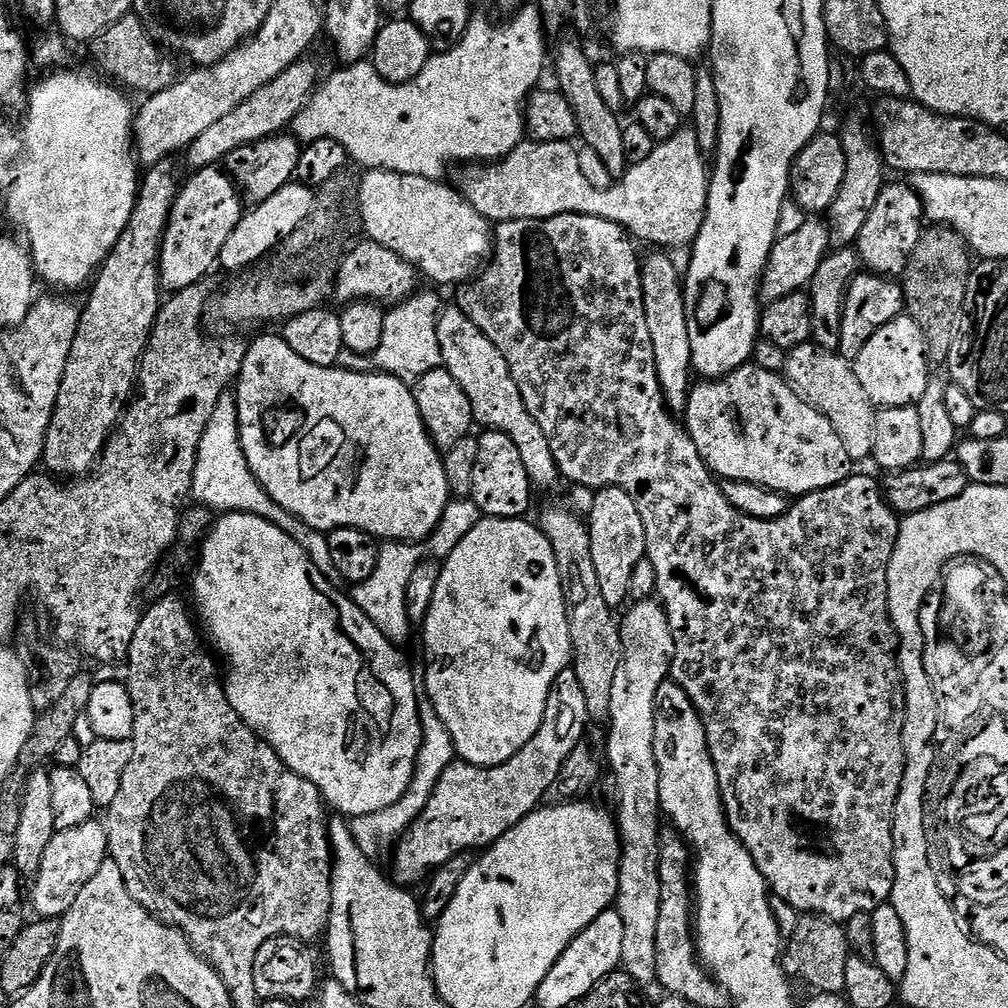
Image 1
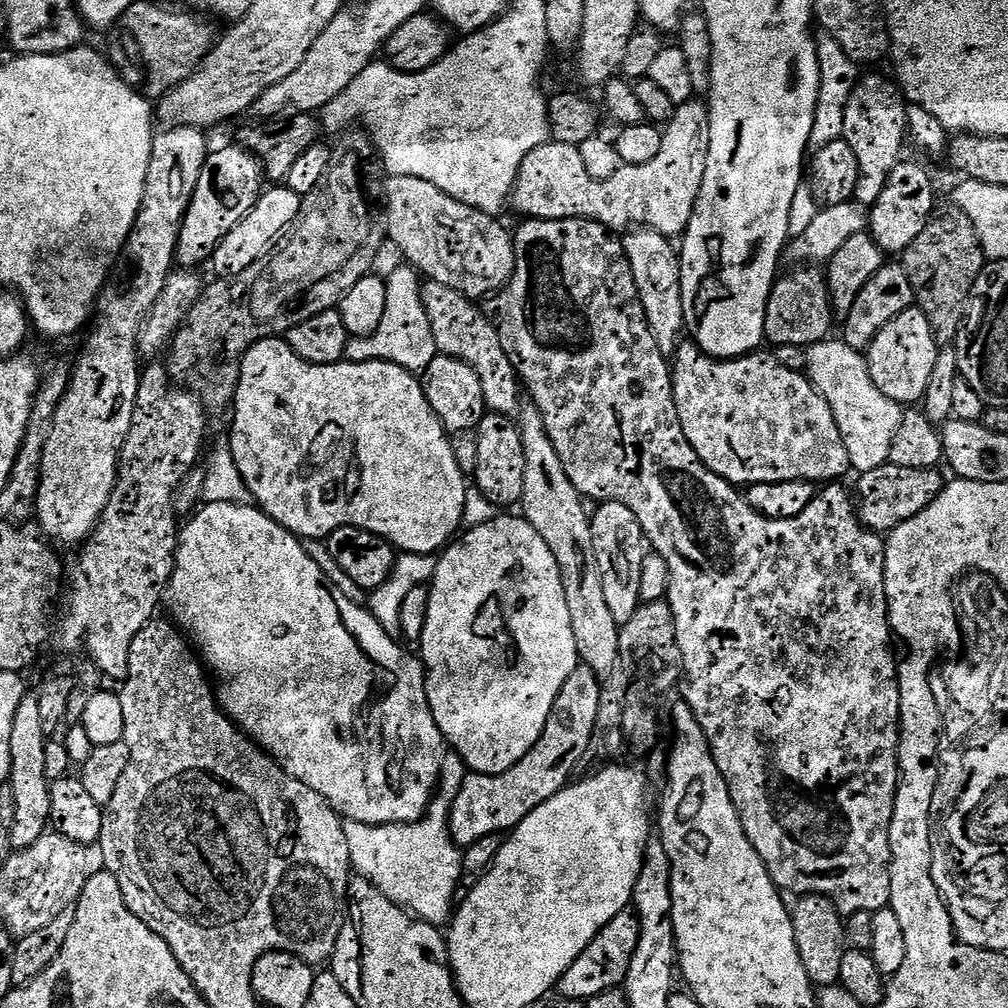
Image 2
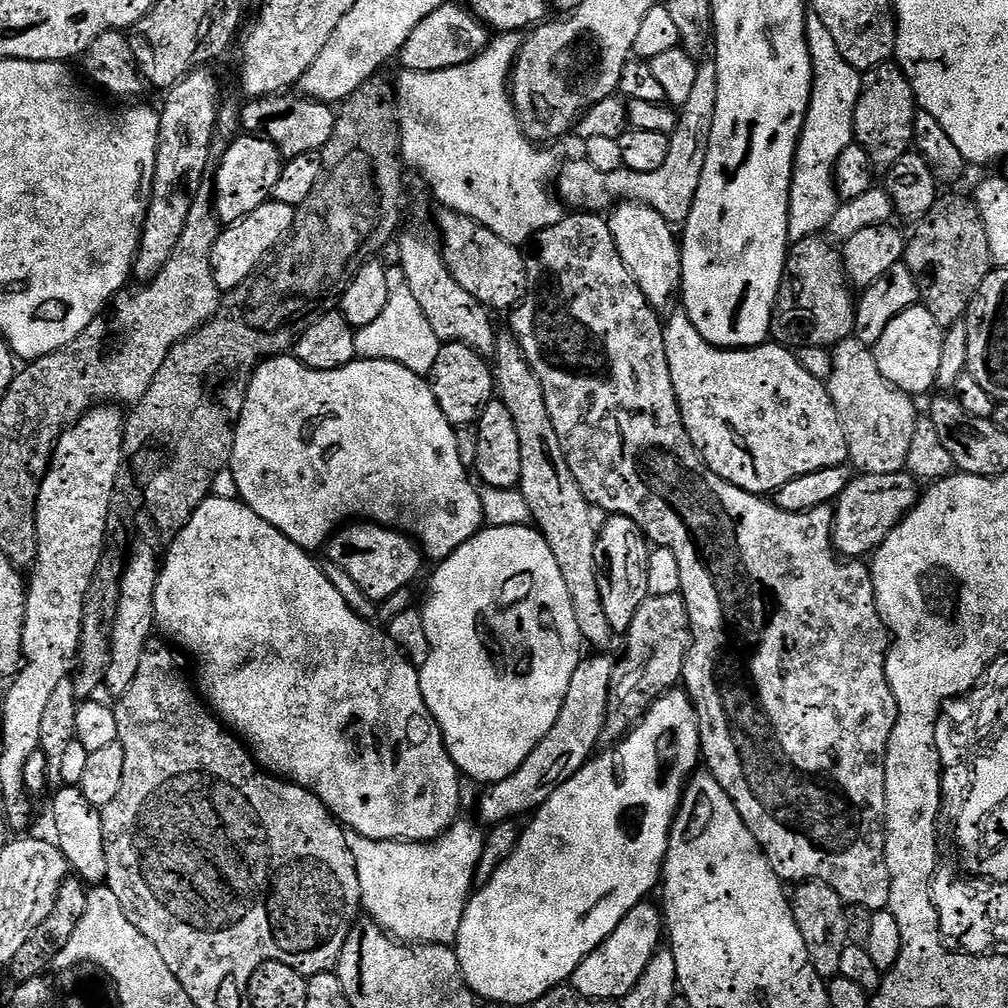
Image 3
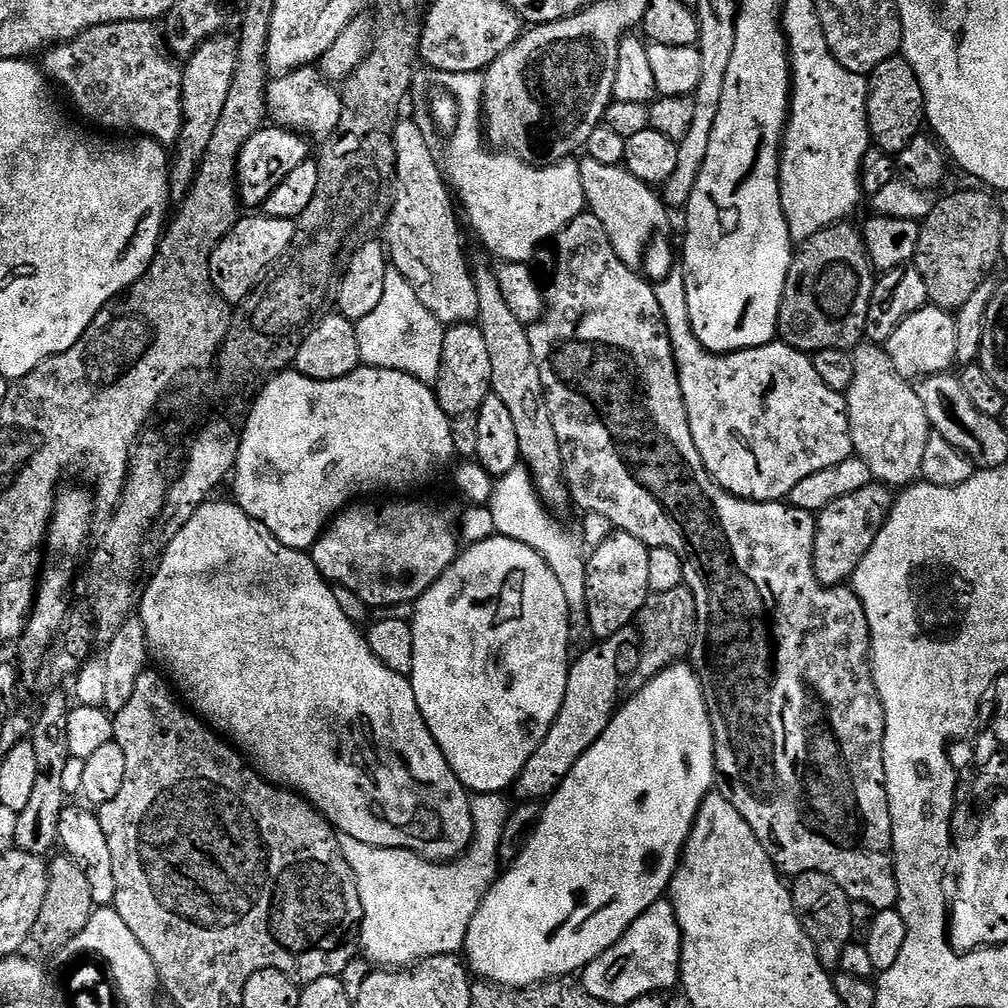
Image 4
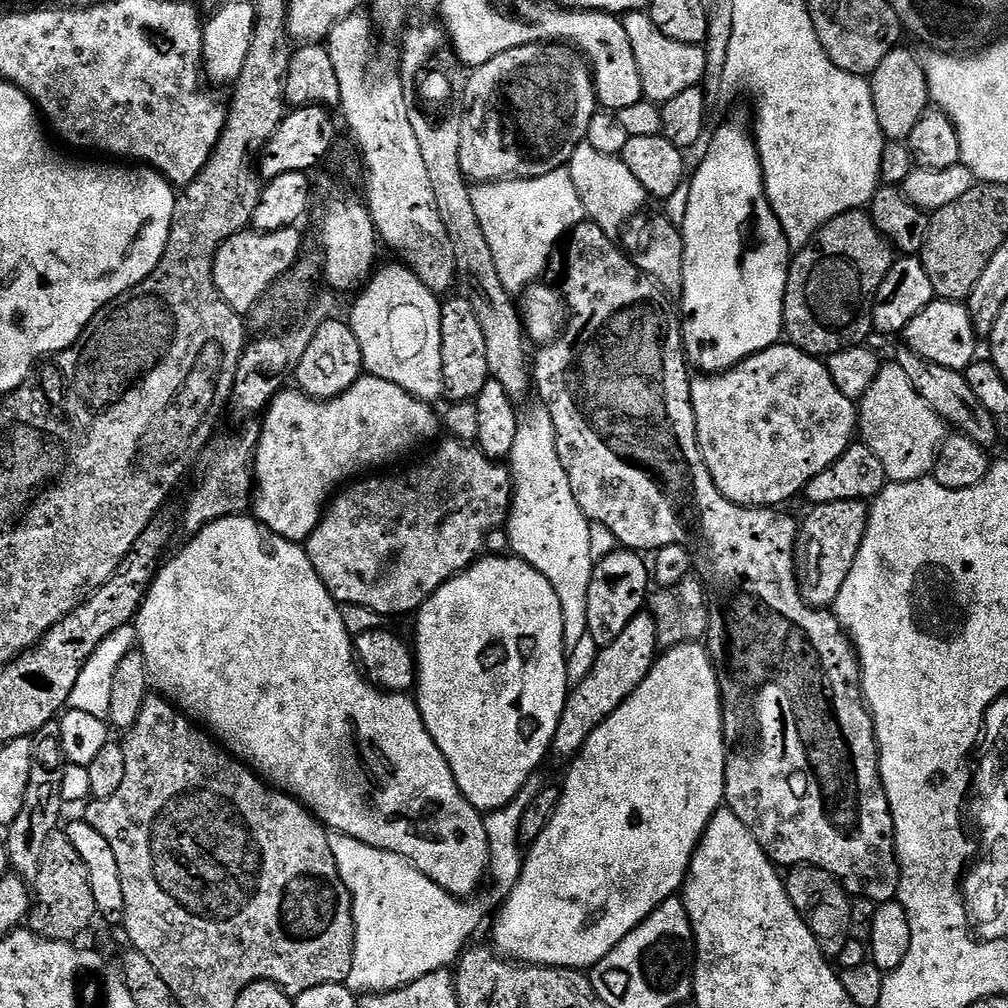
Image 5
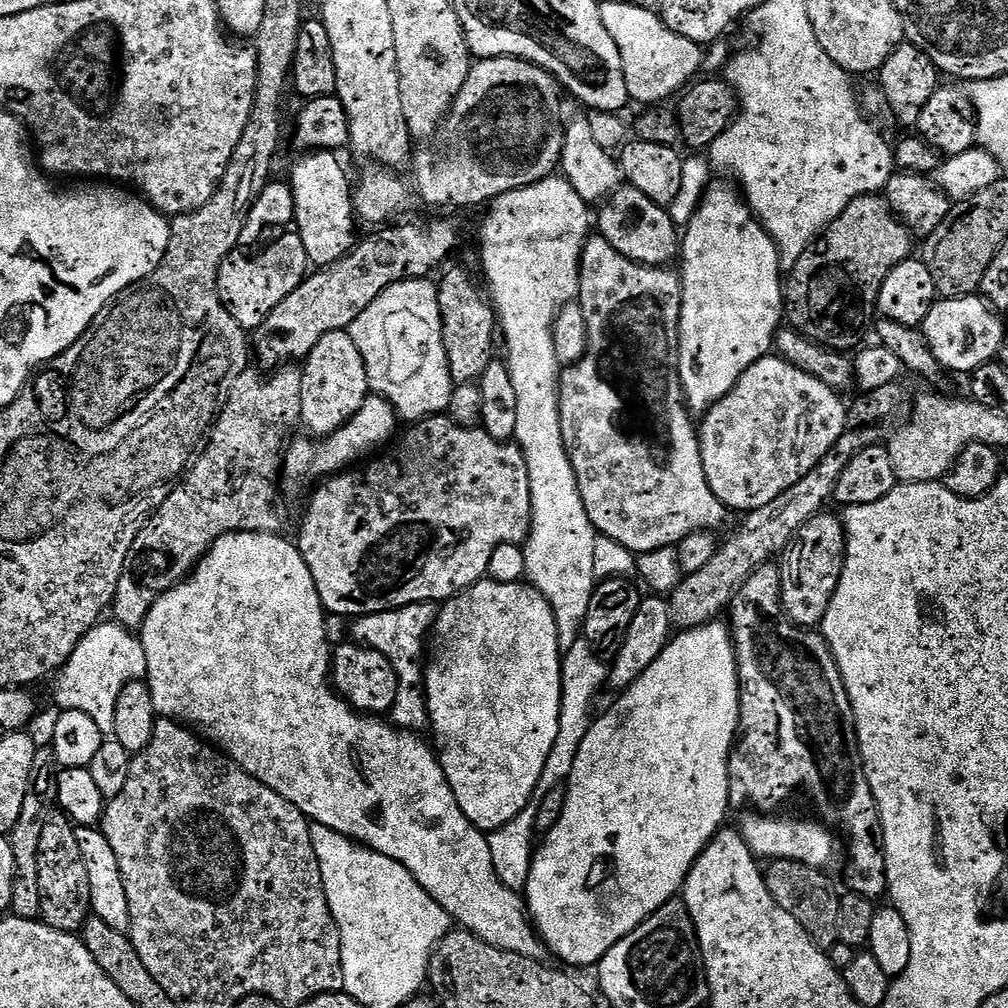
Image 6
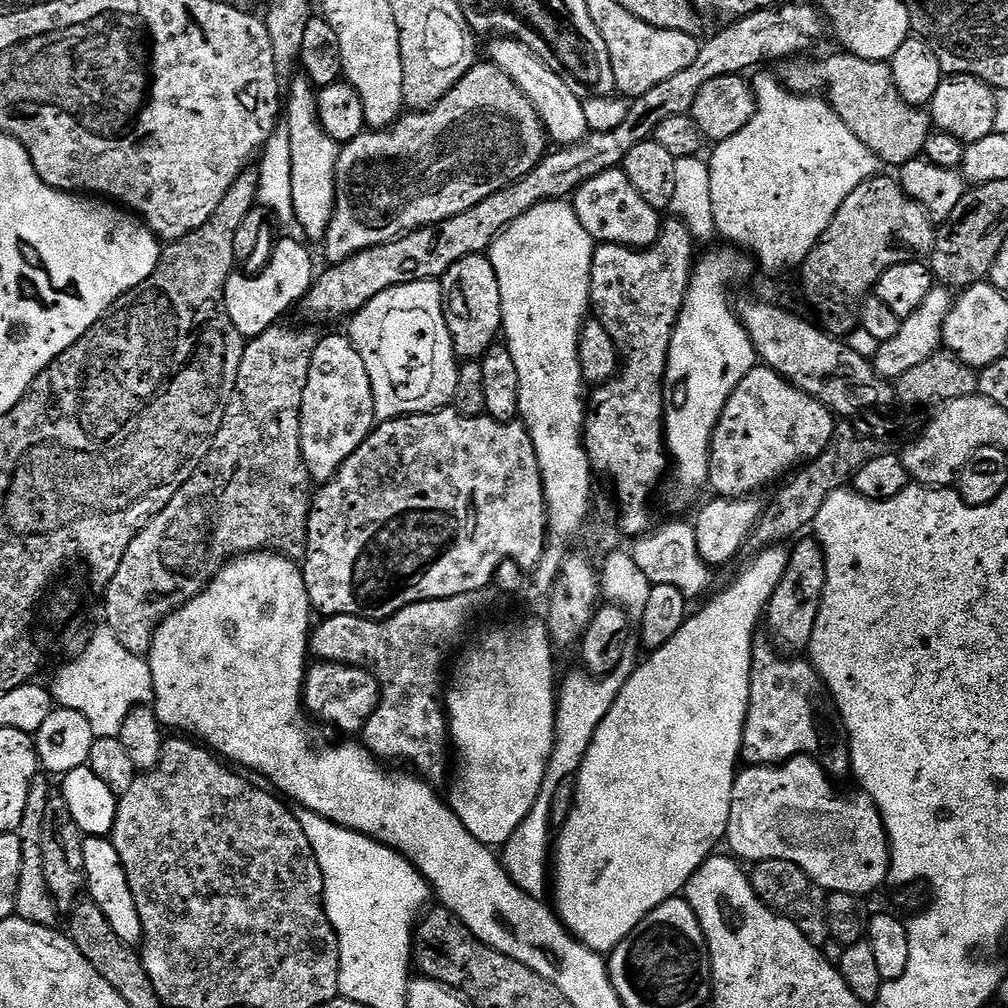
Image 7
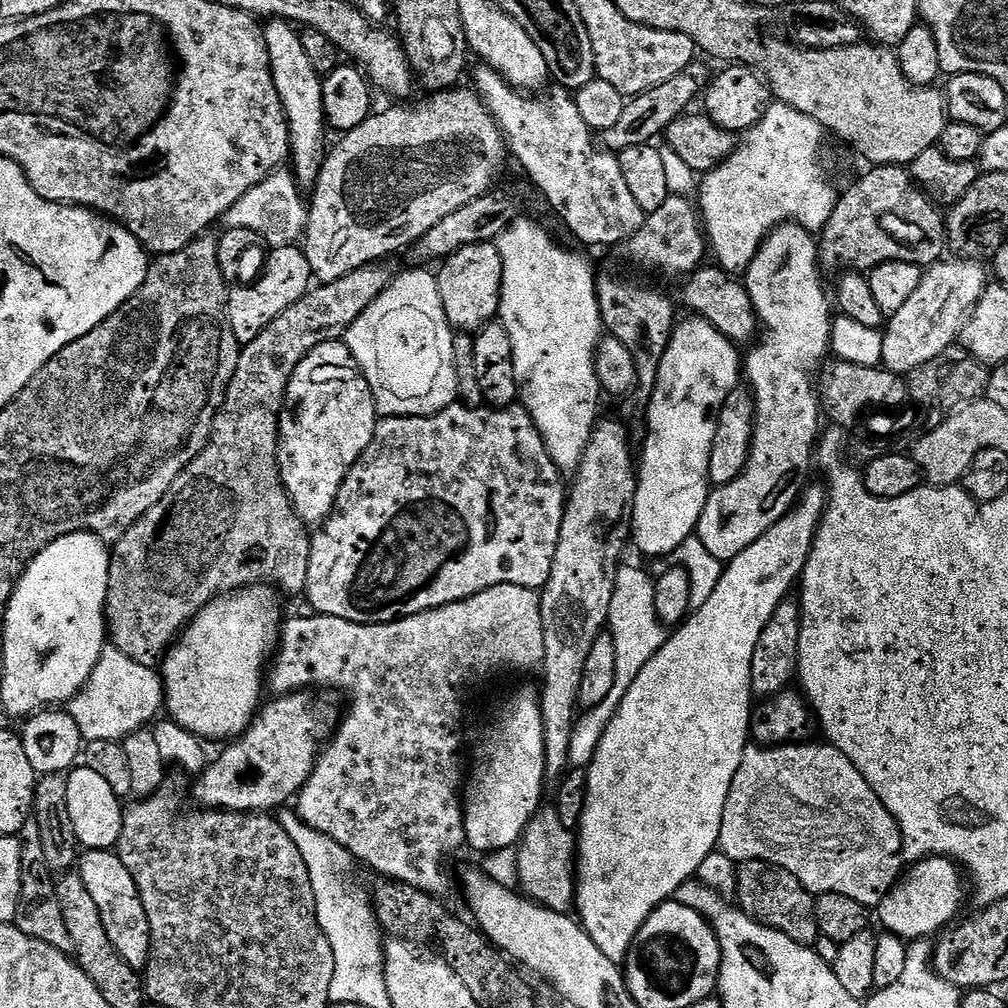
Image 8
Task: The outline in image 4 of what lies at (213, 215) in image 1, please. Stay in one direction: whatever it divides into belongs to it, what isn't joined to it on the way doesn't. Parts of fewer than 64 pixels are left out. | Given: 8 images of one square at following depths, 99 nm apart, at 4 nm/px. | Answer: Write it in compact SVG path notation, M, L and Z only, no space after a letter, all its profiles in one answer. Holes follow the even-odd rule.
M265 126L259 128L255 134L242 146L242 154L236 159L236 195L243 207L256 210L264 205L266 198L270 198L270 190L291 174L297 166L302 166L312 155L313 145L309 137L292 132L288 128Z

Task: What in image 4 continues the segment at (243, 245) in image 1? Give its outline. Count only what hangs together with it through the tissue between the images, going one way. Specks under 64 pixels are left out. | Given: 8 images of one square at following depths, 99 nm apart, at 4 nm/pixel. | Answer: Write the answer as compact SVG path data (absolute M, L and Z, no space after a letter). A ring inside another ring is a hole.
M263 214L246 216L237 219L226 238L218 242L214 254L210 254L210 282L214 282L218 294L232 306L239 305L241 300L250 295L261 277L284 255L296 237L295 220Z

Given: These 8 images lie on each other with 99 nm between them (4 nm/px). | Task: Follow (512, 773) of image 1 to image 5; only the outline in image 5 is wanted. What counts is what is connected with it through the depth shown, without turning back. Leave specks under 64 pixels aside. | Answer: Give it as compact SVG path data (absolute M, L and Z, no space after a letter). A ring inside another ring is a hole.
M642 610L632 619L630 626L610 642L610 646L599 649L596 661L586 674L586 678L575 681L574 687L569 691L568 701L562 710L562 718L558 722L556 736L552 739L551 755L557 756L565 762L571 761L582 750L586 738L622 706L622 702L630 694L634 694L636 687L646 678L652 665L658 659L658 645L656 643L656 627L651 611Z

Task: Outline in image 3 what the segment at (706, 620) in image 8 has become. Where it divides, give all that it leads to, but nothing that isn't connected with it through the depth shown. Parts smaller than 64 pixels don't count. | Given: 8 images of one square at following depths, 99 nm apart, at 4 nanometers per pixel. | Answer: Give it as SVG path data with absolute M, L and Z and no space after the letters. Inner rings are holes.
M673 690L664 693L659 700L655 700L648 707L643 720L635 725L623 740L613 743L609 748L612 749L604 753L601 751L599 755L580 767L567 782L558 786L558 790L554 790L554 794L550 794L548 801L541 808L536 809L534 815L527 821L514 854L510 854L510 858L506 858L506 862L502 862L502 866L498 866L494 878L490 878L490 882L486 882L484 888L476 888L473 891L466 910L462 914L462 926L458 926L454 947L464 981L481 1001L493 1000L496 1004L527 1006L530 1002L545 996L551 988L561 987L565 982L571 981L574 970L578 970L580 963L599 944L606 942L606 938L610 938L610 934L614 934L614 930L618 930L622 918L626 918L626 914L630 914L630 910L634 910L634 906L645 903L651 897L648 895L655 888L657 891L662 880L664 859L668 849L668 835L672 829L676 811L680 808L680 800L684 796L684 789L688 787L690 777L697 771L702 760L700 722L696 718L696 707L692 705L687 691Z

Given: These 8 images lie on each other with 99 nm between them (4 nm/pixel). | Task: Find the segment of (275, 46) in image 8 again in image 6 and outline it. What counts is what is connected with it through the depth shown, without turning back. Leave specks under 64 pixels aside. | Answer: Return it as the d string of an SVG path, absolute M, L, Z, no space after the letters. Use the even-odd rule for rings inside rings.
M309 152L292 168L290 187L296 207L295 231L306 246L308 259L317 269L337 264L358 243L356 224L358 217L352 207L353 185L348 185L348 176L340 165L340 156L335 152Z

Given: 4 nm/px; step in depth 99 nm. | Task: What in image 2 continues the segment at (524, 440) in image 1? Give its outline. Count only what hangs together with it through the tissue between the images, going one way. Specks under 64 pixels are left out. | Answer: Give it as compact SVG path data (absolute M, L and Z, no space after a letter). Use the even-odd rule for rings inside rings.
M428 280L423 285L422 302L430 318L430 330L434 334L437 353L464 360L474 370L474 374L478 374L478 382L482 382L484 406L488 412L499 412L501 416L515 417L522 407L522 385L510 358L506 358L506 350L502 350L502 338L498 338L495 323L486 315L485 309L483 312L480 306L466 299L462 294L458 294L458 290L450 290L450 286L442 286L433 280Z

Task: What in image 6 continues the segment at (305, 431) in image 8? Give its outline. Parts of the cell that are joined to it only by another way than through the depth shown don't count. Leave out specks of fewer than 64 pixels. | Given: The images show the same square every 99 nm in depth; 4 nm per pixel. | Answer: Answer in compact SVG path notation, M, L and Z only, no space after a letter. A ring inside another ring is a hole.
M347 331L326 334L322 338L322 342L318 342L318 346L314 346L314 350L309 354L308 359L303 361L302 371L304 377L302 378L302 414L300 418L303 427L306 426L312 430L311 435L313 437L327 438L331 436L346 421L354 418L354 414L358 414L365 398L370 395L370 385L366 366L362 362L362 354L358 354L358 346L354 346L354 342Z

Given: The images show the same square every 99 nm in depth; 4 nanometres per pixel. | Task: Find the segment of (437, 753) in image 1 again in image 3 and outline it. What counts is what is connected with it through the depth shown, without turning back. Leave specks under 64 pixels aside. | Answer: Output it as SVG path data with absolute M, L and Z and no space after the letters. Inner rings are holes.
M457 819L447 832L427 842L371 840L357 832L346 831L346 846L350 846L358 870L363 911L389 936L409 944L455 945L458 926L462 926L462 914L474 891L474 874L478 870L478 858L482 858L486 835L485 829L475 819L464 819Z

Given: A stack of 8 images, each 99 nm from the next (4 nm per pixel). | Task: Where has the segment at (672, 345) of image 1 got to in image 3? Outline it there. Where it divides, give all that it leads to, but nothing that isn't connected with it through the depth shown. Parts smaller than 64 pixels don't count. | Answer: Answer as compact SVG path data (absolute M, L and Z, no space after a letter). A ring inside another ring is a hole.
M621 202L611 209L608 220L610 230L614 234L614 242L618 246L618 254L622 262L626 262L626 270L638 282L642 294L650 302L650 306L657 310L673 307L672 299L677 299L681 291L680 279L682 278L682 251L681 241L674 233L673 225L669 224L658 210L645 204Z

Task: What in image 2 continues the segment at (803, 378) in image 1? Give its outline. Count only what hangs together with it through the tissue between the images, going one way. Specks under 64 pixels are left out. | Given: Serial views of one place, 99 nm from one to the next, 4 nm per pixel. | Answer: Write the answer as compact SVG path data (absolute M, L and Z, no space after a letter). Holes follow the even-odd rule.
M842 338L814 343L806 354L806 375L831 407L839 433L847 446L847 454L850 455L851 469L862 474L886 464L904 410L878 390L870 378L867 357L847 346Z

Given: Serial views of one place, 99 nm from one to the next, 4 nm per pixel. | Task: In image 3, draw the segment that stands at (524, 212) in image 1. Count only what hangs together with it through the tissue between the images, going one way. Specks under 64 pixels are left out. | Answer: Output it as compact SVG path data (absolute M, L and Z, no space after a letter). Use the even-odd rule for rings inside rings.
M704 62L700 64L698 79L694 82L690 98L686 98L686 102L679 105L676 129L670 137L670 154L666 154L666 162L662 162L658 170L631 172L622 167L613 172L603 172L594 170L588 160L577 158L569 164L567 161L554 181L559 199L569 209L583 210L588 214L607 213L621 202L645 204L658 210L658 214L662 214L662 218L666 218L669 224L683 225L690 218L694 194L698 194L698 182L702 178L702 166L706 166L714 106L718 106L718 70L715 63Z

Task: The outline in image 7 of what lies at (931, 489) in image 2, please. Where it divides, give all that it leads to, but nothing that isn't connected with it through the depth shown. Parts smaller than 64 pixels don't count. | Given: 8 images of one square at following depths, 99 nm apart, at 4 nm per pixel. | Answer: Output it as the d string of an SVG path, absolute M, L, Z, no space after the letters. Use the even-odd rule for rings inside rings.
M815 538L804 539L797 539L791 545L793 548L788 552L786 574L782 574L782 582L778 582L766 609L766 624L768 620L771 639L777 649L788 654L803 653L811 642L826 586L826 558L822 546Z

